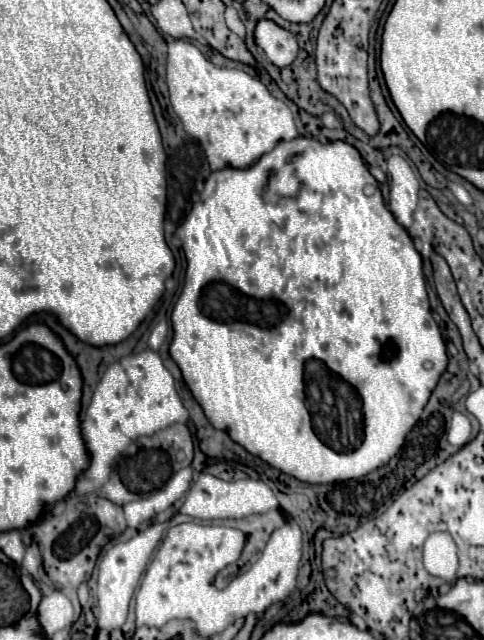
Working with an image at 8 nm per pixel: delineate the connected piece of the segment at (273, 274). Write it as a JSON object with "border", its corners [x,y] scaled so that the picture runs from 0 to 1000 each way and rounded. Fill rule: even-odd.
{"border":[[[612,214],[603,220],[579,220],[558,239],[541,242],[525,258],[508,264],[438,267],[438,273],[426,280],[417,314],[397,323],[393,336],[372,352],[364,367],[376,373],[376,388],[384,395],[388,414],[384,414],[376,461],[368,473],[360,477],[360,486],[351,495],[355,514],[360,514],[360,530],[351,536],[351,558],[368,567],[388,608],[397,611],[401,623],[421,639],[421,648],[430,652],[430,658],[446,670],[467,673],[479,689],[496,692],[521,711],[537,714],[566,733],[591,742],[603,742],[626,755],[661,758],[661,755],[715,753],[742,748],[748,742],[798,727],[835,695],[847,670],[868,658],[876,633],[893,608],[901,605],[913,580],[926,570],[926,555],[921,555],[921,539],[913,533],[909,514],[888,489],[880,439],[876,439],[876,423],[872,423],[872,402],[855,389],[855,380],[843,361],[814,342],[814,336],[793,320],[793,308],[785,302],[781,283],[760,267],[740,233],[715,220],[661,223],[649,217]],[[661,539],[707,539],[707,545],[678,545],[674,552],[674,548],[661,548]],[[636,561],[661,561],[669,567],[678,564],[674,573],[694,580],[707,592],[715,592],[740,608],[748,620],[748,645],[752,645],[752,683],[740,702],[694,708],[649,680],[640,648],[628,633],[628,567]]]}

